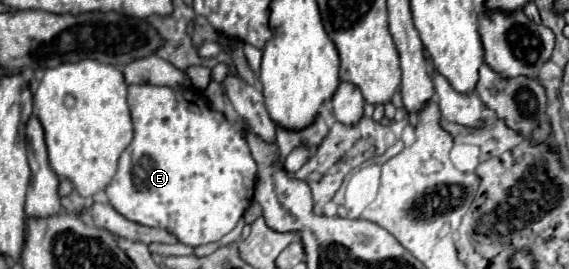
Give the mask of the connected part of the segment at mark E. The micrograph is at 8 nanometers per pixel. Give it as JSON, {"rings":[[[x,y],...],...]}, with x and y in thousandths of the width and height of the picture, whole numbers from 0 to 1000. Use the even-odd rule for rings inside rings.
{"rings":[[[228,312],[225,394],[236,461],[236,520],[214,565],[207,639],[186,699],[197,773],[250,840],[288,848],[302,877],[313,877],[313,900],[337,922],[383,900],[408,862],[445,743],[450,680],[452,610],[439,550],[432,550],[432,520],[411,483],[394,424],[376,416],[362,387],[359,349],[334,327]]]}

